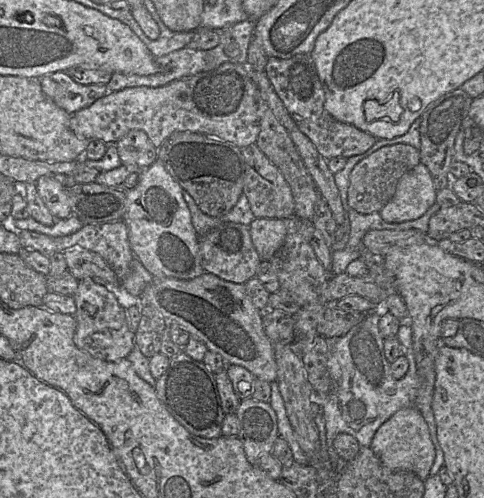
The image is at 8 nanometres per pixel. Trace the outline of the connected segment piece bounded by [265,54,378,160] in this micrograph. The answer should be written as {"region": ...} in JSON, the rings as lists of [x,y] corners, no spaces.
{"region":[[[297,54],[289,59],[269,57],[266,63],[265,72],[279,99],[284,104],[284,107],[299,130],[311,140],[317,151],[326,160],[334,157],[349,158],[350,156],[362,154],[371,148],[378,140],[373,135],[364,132],[351,124],[336,120],[325,110],[325,92],[310,54]]]}

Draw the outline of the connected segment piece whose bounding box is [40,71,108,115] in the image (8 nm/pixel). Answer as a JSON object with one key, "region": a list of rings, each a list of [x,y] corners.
{"region":[[[64,71],[43,76],[40,84],[44,94],[70,115],[108,94],[106,85],[81,85]]]}

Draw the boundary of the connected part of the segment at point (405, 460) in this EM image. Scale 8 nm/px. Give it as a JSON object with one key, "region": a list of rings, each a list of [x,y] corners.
{"region":[[[415,407],[402,408],[386,420],[375,432],[369,448],[390,470],[413,472],[423,481],[430,476],[436,456],[428,424]]]}

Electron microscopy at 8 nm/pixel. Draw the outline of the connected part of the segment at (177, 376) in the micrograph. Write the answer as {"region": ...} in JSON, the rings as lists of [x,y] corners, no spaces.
{"region":[[[180,352],[170,358],[168,369],[156,380],[156,395],[167,411],[190,433],[204,438],[222,436],[225,413],[222,409],[215,374],[202,361]]]}

